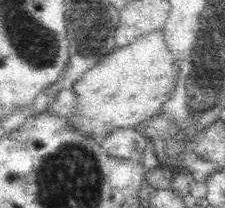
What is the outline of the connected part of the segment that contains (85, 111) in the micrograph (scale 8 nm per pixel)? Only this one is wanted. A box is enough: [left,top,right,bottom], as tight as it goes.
[62,31,172,142]

